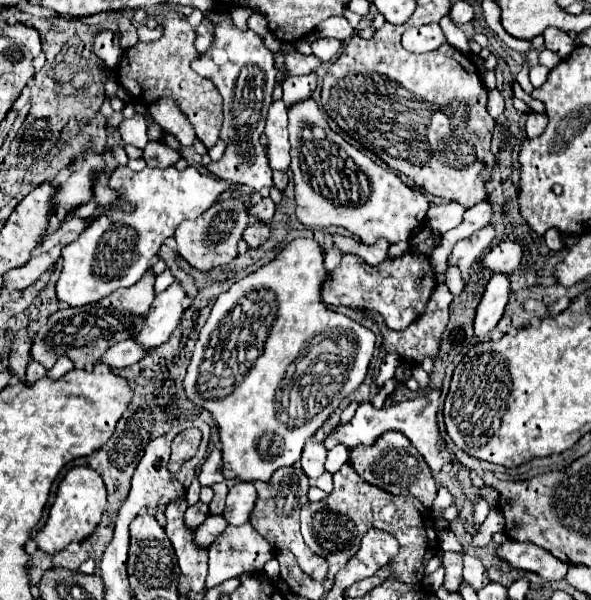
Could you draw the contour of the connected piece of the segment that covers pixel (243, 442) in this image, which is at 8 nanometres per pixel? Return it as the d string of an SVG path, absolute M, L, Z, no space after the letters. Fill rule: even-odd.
M306 237L294 239L276 255L276 259L222 293L216 299L206 325L198 333L198 341L194 345L194 353L184 377L184 391L188 401L200 409L210 411L218 425L224 479L270 481L276 469L294 465L300 459L304 443L322 427L322 423L340 405L340 401L357 389L366 377L376 335L360 323L326 309L326 305L320 301L324 277L324 255L318 243ZM264 329L270 333L268 341L262 343L260 357L244 373L244 365L248 365L248 349L252 349L252 333L264 333ZM328 329L348 329L348 333L356 333L356 357L352 357L352 365L348 365L348 373L344 373L344 377L332 377L332 369L324 369L320 361L300 361L298 357L304 345L312 341L312 337L328 333Z

